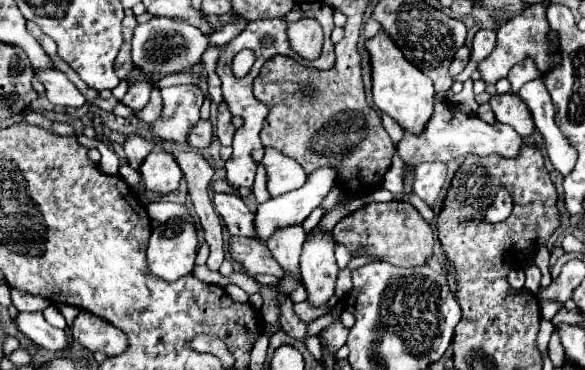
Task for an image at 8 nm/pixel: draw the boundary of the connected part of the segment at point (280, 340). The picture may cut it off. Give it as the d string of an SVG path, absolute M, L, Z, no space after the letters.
M284 332L274 334L272 340L270 340L270 354L272 354L276 348L280 348L280 346L292 346L292 342L294 342L294 338L290 338L290 336L284 334Z

